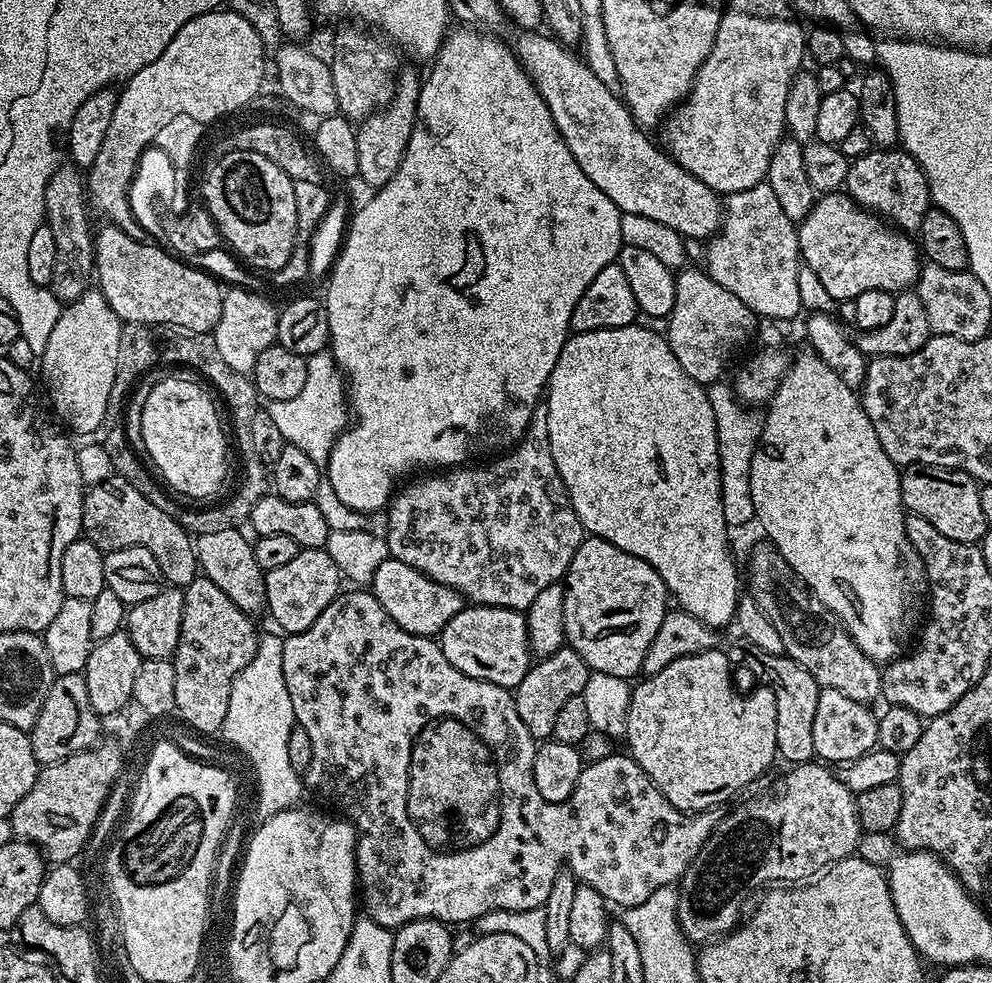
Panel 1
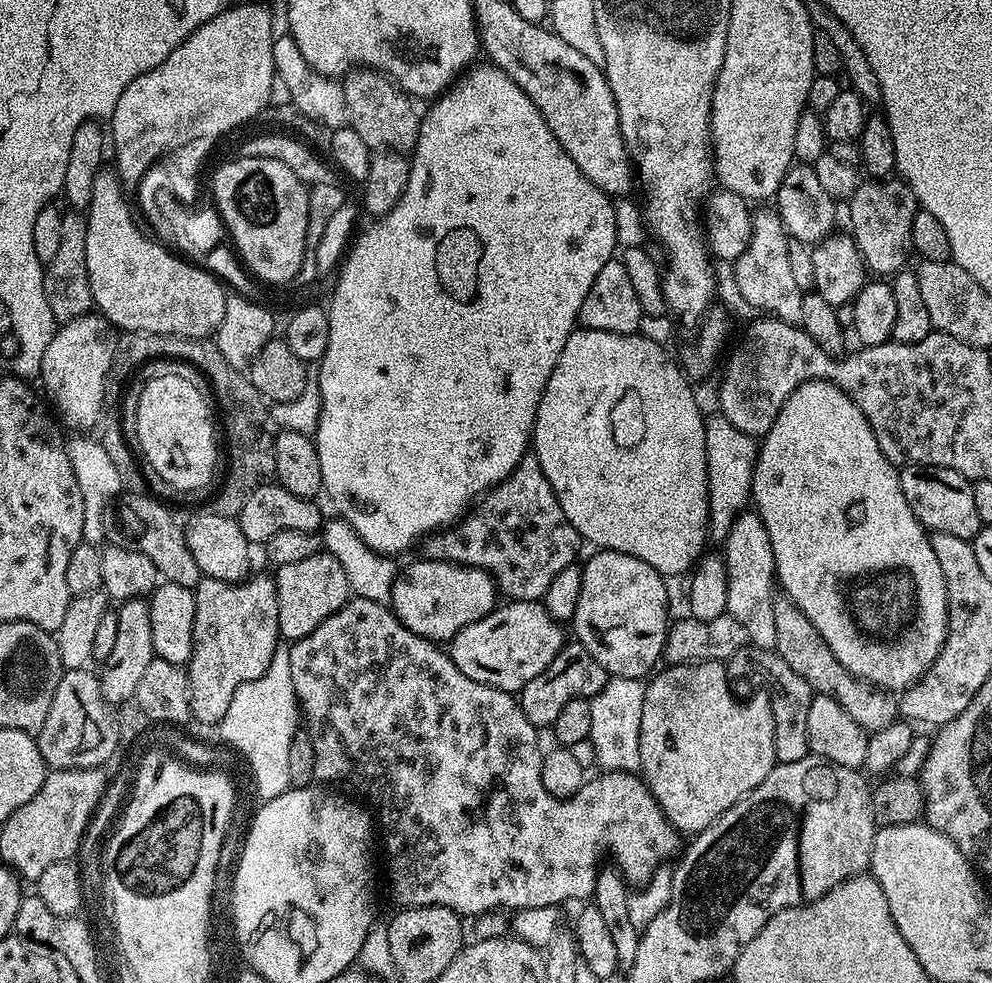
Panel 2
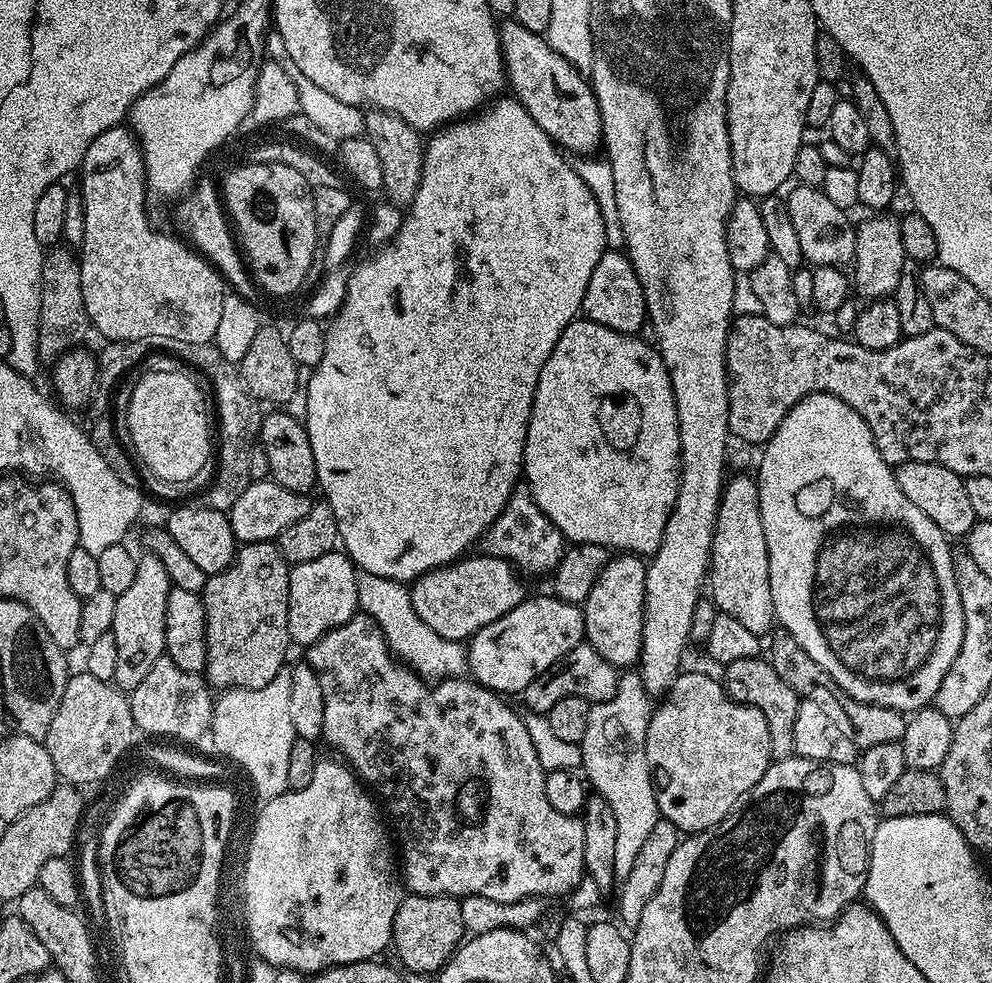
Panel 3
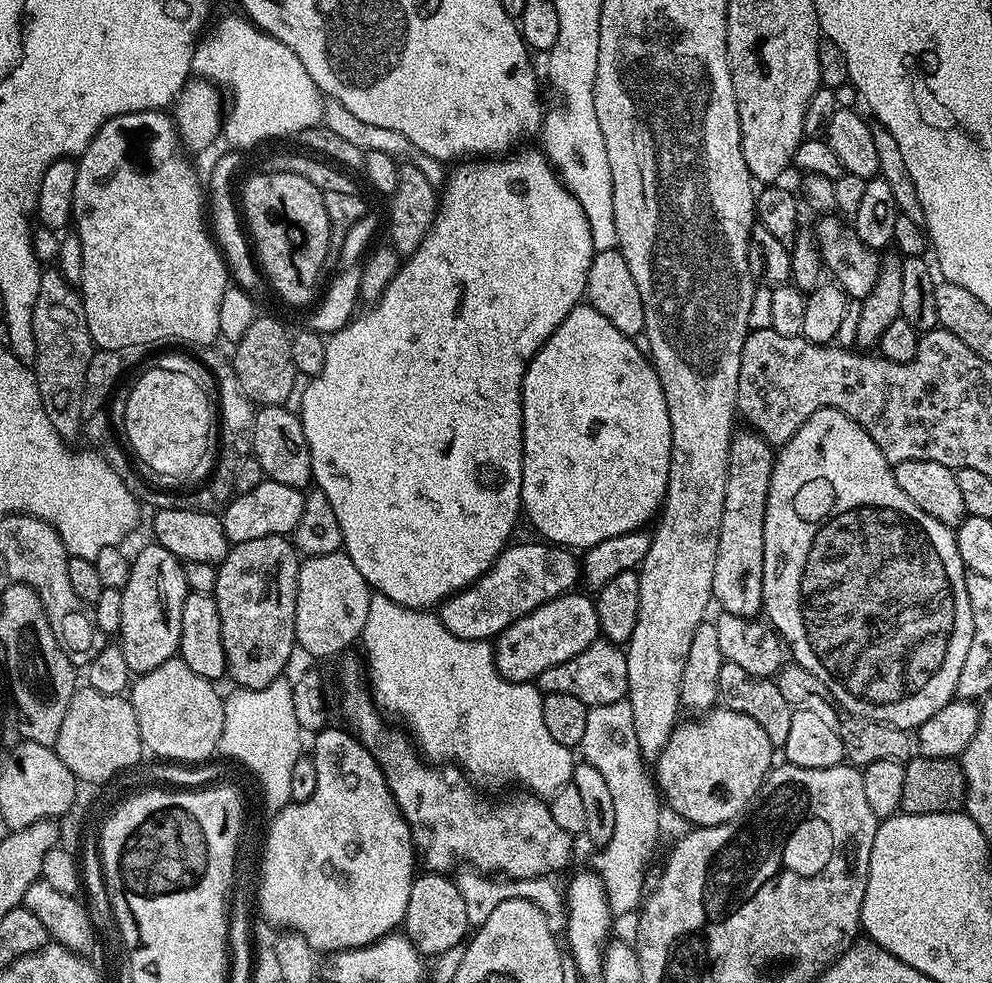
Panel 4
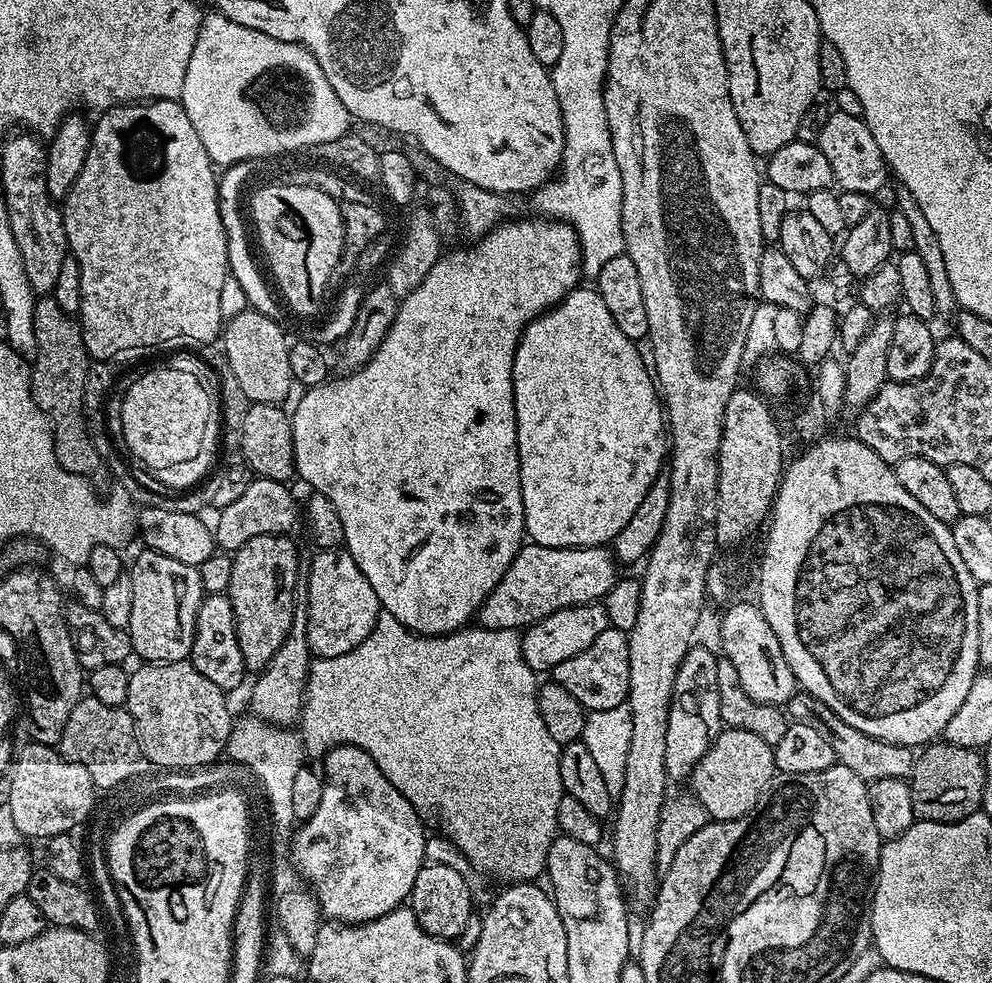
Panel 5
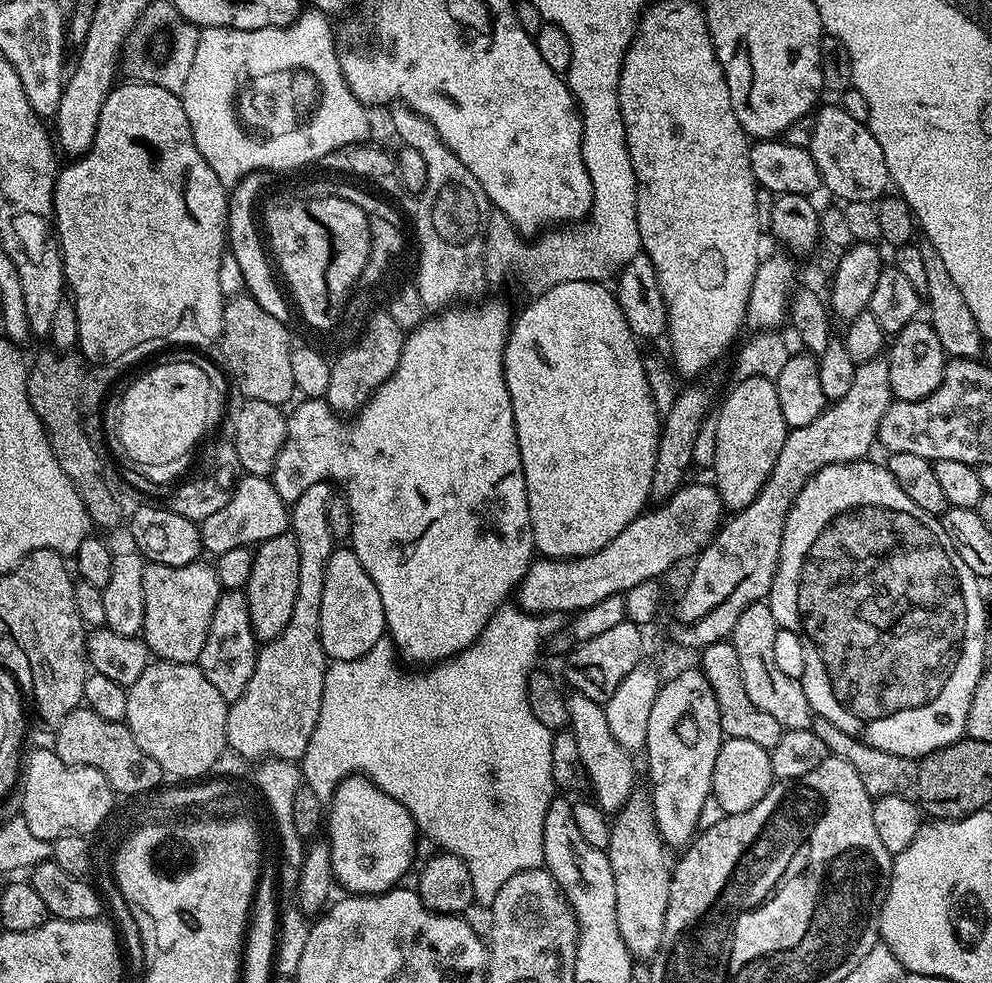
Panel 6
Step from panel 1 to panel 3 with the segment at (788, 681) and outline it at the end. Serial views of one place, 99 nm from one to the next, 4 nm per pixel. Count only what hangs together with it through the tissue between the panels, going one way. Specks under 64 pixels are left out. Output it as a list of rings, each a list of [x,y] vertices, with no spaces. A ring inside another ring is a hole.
[[[760,656],[742,658],[738,662],[730,662],[723,669],[722,683],[728,689],[729,696],[740,704],[753,704],[762,710],[762,718],[766,718],[766,726],[770,730],[770,750],[773,761],[785,760],[795,753],[794,721],[798,719],[798,706],[801,697],[782,678],[778,678],[778,670],[767,659]]]

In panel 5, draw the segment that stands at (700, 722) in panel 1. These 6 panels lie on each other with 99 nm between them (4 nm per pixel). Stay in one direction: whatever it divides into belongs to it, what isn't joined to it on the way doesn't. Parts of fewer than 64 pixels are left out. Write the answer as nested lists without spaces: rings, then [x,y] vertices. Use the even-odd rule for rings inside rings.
[[[725,727],[706,750],[706,754],[692,767],[691,794],[713,821],[733,820],[758,802],[776,772],[773,745],[762,742],[750,730]]]

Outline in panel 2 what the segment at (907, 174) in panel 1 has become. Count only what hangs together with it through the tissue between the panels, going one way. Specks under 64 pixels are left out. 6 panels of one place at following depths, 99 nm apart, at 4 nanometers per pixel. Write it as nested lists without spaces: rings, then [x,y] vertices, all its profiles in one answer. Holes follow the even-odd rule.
[[[868,178],[854,190],[851,200],[847,201],[848,220],[852,223],[850,235],[855,240],[858,250],[864,259],[865,269],[880,278],[892,278],[905,267],[912,251],[912,227],[918,211],[916,195],[910,186],[899,178]]]

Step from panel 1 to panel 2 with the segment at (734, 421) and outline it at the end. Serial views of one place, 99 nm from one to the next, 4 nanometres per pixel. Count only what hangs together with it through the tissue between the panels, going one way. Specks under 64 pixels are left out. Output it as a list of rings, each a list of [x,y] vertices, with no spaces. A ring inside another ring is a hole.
[[[719,414],[709,415],[704,421],[706,430],[706,474],[708,475],[708,531],[717,541],[722,542],[730,534],[730,526],[737,516],[749,507],[752,498],[752,479],[756,469],[758,455],[757,437],[742,434],[738,426],[730,426],[730,422]]]

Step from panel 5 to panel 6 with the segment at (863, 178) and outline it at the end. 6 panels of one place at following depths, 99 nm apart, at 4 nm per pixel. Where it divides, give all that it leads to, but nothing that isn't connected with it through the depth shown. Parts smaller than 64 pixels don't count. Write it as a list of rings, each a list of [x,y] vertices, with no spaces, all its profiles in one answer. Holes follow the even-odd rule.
[[[841,106],[822,108],[815,113],[814,138],[808,147],[818,166],[821,185],[828,187],[840,202],[879,200],[889,191],[890,177],[878,138],[874,138],[867,124],[850,118]]]

